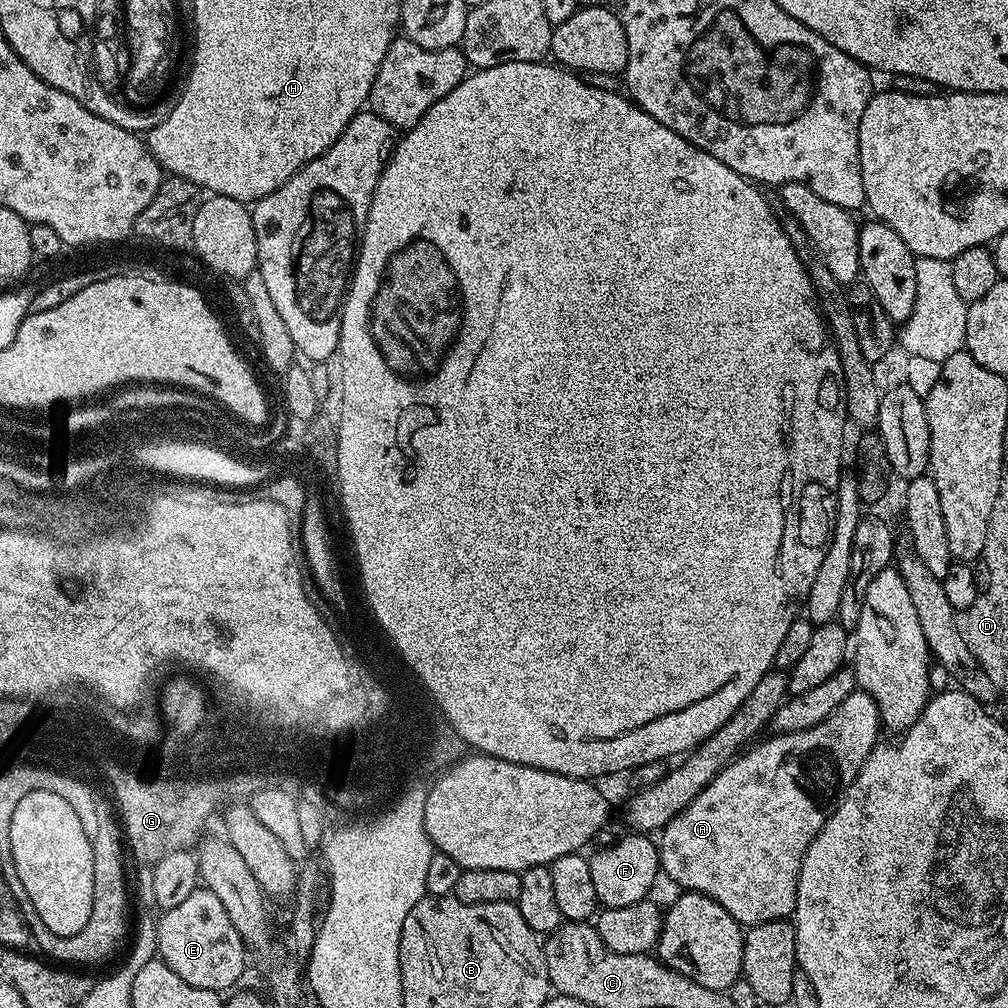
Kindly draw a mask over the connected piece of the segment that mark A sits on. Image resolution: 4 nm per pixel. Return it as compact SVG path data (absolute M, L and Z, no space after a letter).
M857 690L826 718L826 722L818 722L818 726L810 726L810 730L772 734L769 740L761 739L725 766L704 787L702 794L659 833L661 873L681 884L681 889L714 898L714 902L742 926L791 917L796 911L802 858L828 820L834 802L843 797L858 770L862 770L862 762L866 762L878 743L879 732L882 732L882 725L874 698Z

